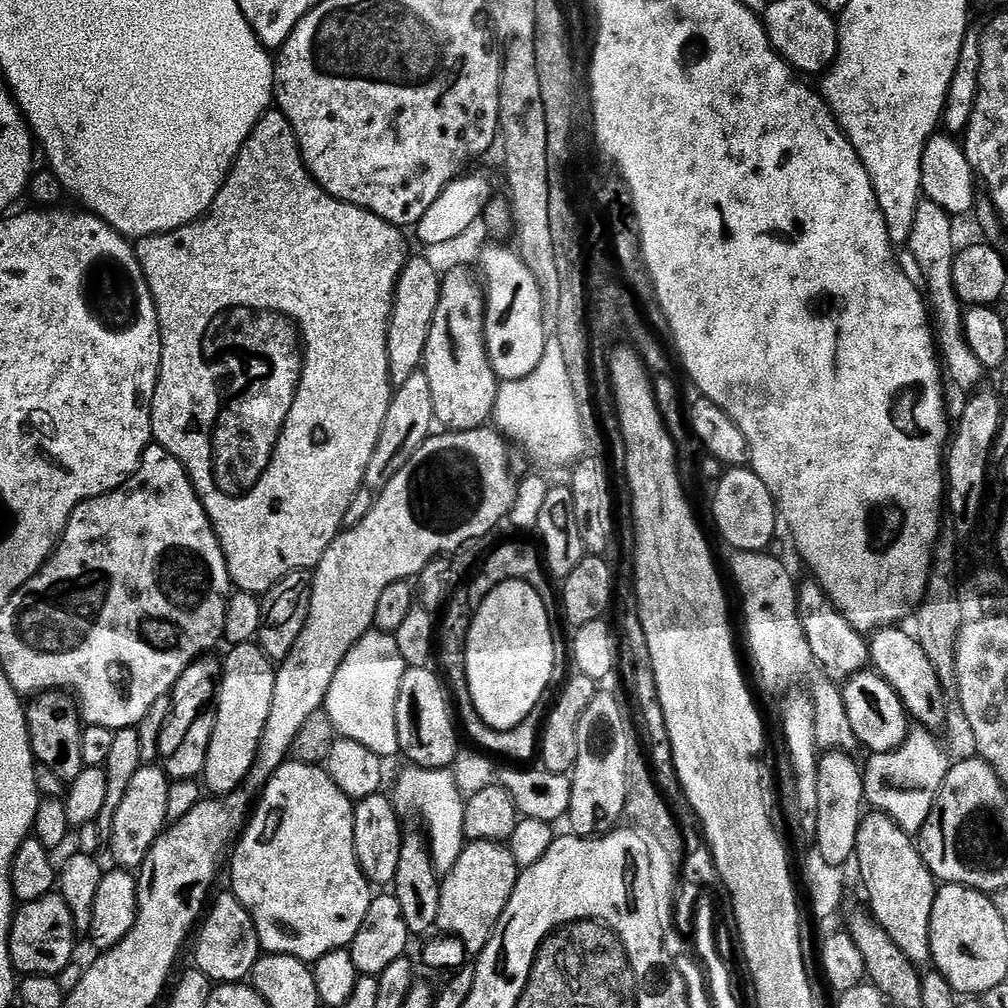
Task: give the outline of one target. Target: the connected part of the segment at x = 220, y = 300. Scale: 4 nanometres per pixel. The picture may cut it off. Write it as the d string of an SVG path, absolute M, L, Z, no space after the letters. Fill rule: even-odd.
M269 110L257 122L252 133L248 135L248 141L240 148L232 171L228 173L228 179L220 187L220 193L207 214L186 226L176 228L173 232L141 236L135 241L135 263L140 264L141 270L144 271L143 283L152 291L162 342L160 377L152 399L152 440L170 454L174 454L174 458L178 458L178 462L182 462L182 466L188 472L188 477L192 479L192 485L196 488L196 494L200 497L213 528L216 529L233 585L241 592L267 594L288 576L315 569L322 554L326 554L334 538L340 535L345 527L347 511L355 495L365 487L370 458L374 458L374 450L378 446L378 438L382 434L382 426L386 422L394 391L388 357L388 324L392 321L392 301L396 299L396 283L400 281L404 265L410 259L404 236L405 233L396 225L378 218L370 210L362 210L358 206L342 202L326 190L322 190L320 183L308 173L308 168L304 165L298 138L286 114L279 110ZM240 304L256 304L256 308L280 308L280 312L292 312L292 316L296 316L296 320L304 324L304 336L308 336L308 352L280 352L280 348L272 352L272 348L264 348L264 344L260 344L260 336L268 340L268 328L264 328L264 332L256 332L256 320L268 320L268 312L256 312L256 316L240 316L240 320L248 320L252 328L240 328L240 324L236 324L236 328L220 332L216 324L224 320L224 308L240 308ZM260 352L264 352L264 356L272 360L268 368L272 368L276 384L280 384L280 388L288 388L288 384L300 384L300 392L296 392L292 408L276 416L280 424L284 424L284 416L288 416L288 424L280 428L280 436L272 436L272 440L276 440L276 444L272 444L276 452L272 452L272 448L268 448L268 452L260 452L260 460L264 460L264 464L268 464L268 456L272 456L272 468L264 472L260 488L252 492L252 448L256 448L256 420L252 420L252 408L240 408L240 404L244 404L244 396L248 396L248 404L252 404L252 396L256 396L256 388L252 388L252 376L260 376L260 360L256 360Z

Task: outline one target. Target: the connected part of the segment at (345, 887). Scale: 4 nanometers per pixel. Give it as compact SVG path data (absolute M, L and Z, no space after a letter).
M295 762L284 763L273 774L262 789L259 800L254 815L247 821L230 856L230 891L251 914L258 930L261 949L265 953L292 955L305 962L315 962L332 951L347 949L358 930L362 930L362 922L366 922L374 895L373 885L368 883L356 857L356 810L353 801L342 794L342 790L338 790L323 767Z

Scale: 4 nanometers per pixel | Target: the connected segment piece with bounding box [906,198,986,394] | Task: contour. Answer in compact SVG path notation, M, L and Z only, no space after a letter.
M923 199L915 212L914 230L906 245L908 254L918 262L924 276L926 298L935 324L937 345L941 352L947 375L967 394L977 391L986 376L986 369L970 350L965 336L964 306L960 301L953 282L953 264L956 249L952 242L951 216L932 200Z

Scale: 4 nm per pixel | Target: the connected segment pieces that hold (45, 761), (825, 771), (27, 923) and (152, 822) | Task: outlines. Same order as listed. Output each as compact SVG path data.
M49 690L33 695L29 700L32 701L27 701L26 715L32 753L43 767L54 770L60 780L76 780L85 768L82 744L86 727L77 697L64 690Z
M828 750L819 757L817 828L814 848L832 867L845 867L848 860L856 855L858 826L862 819L860 807L865 807L864 773L861 765L856 765L844 750Z
M51 894L29 904L21 903L12 917L10 934L10 958L17 973L24 976L59 977L59 972L68 968L72 955L76 952L78 929L70 906L66 906L63 896Z
M143 766L134 774L129 789L114 817L114 836L110 845L112 856L124 870L136 870L148 859L154 842L169 823L167 806L170 801L172 784L163 767Z

